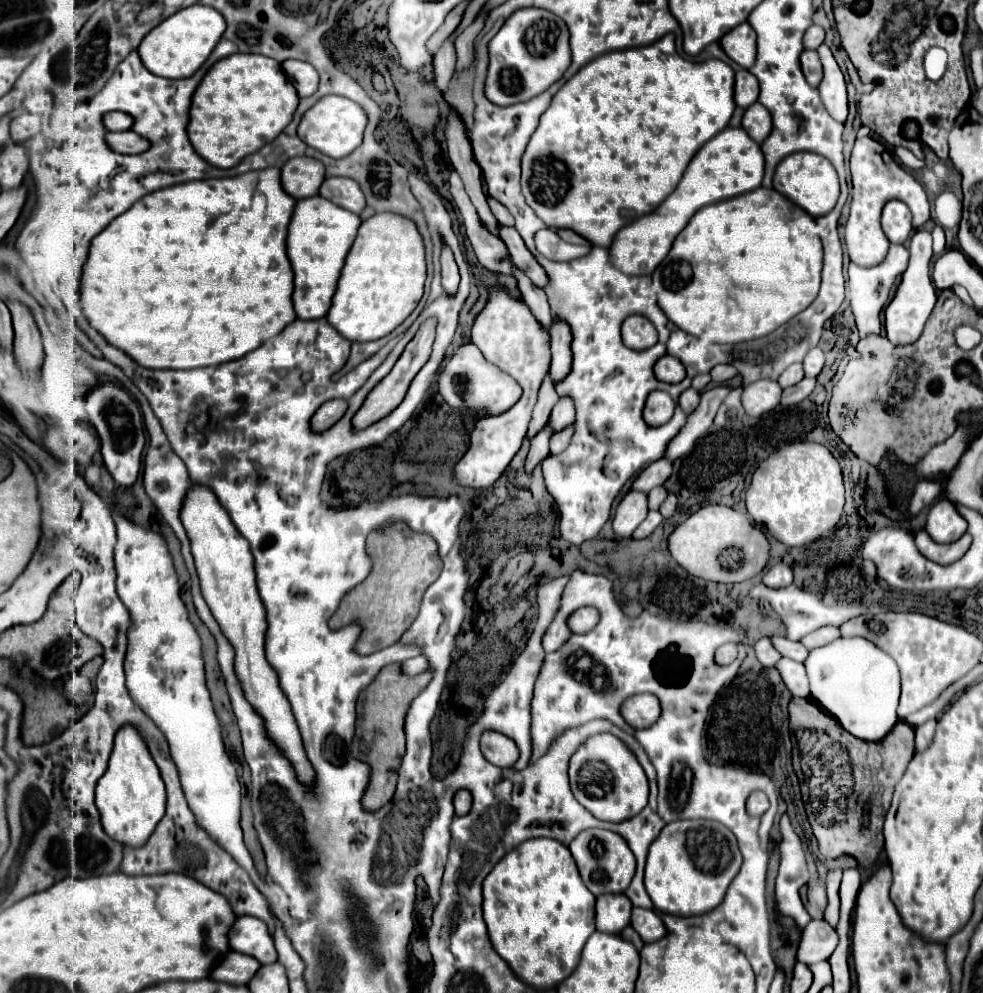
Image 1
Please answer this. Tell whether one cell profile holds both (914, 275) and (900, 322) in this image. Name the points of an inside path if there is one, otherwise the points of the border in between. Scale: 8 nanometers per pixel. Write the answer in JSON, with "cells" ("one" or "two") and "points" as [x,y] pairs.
{"cells":"one","points":[[904,299]]}

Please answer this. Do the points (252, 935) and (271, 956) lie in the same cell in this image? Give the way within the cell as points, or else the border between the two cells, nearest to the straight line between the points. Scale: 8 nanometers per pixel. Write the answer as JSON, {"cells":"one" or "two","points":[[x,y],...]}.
{"cells":"one","points":[[266,944],[272,955]]}

